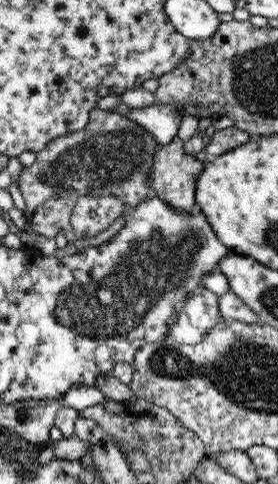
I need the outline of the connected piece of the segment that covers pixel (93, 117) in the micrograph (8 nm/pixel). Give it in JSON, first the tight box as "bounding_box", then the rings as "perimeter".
{"bounding_box":[17,109,159,251],"perimeter":[[[91,109],[89,122],[83,130],[49,141],[44,149],[35,152],[36,161],[30,167],[22,168],[17,185],[26,203],[31,231],[47,238],[56,237],[60,231],[64,231],[66,239],[73,241],[79,251],[106,243],[122,229],[124,218],[116,218],[108,228],[100,229],[96,236],[78,239],[70,225],[70,215],[78,197],[115,195],[127,207],[136,207],[146,199],[146,193],[150,190],[151,161],[159,147],[149,131],[132,123],[124,115],[112,110]]]}

